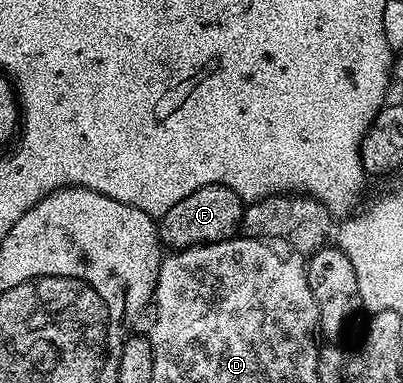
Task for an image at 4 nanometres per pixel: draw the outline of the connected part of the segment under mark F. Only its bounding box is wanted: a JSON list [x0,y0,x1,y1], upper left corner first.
[158,185,246,250]

